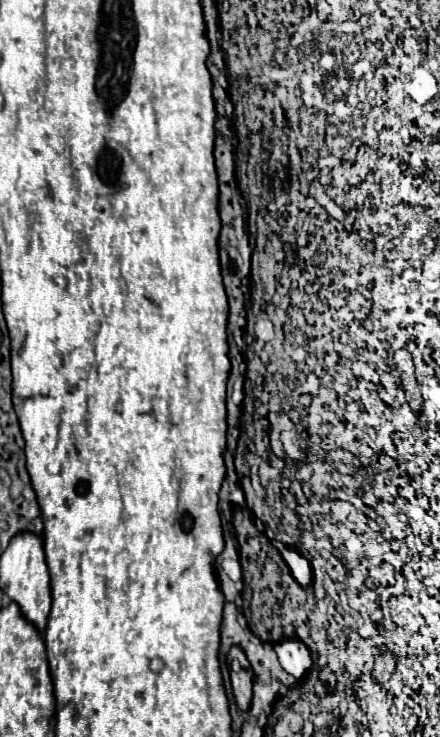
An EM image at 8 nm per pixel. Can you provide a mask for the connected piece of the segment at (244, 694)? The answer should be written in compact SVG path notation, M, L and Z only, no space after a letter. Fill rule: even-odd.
M241 668L239 672L231 672L231 686L237 700L239 710L247 710L251 706L251 684L253 684L253 672L247 668Z

